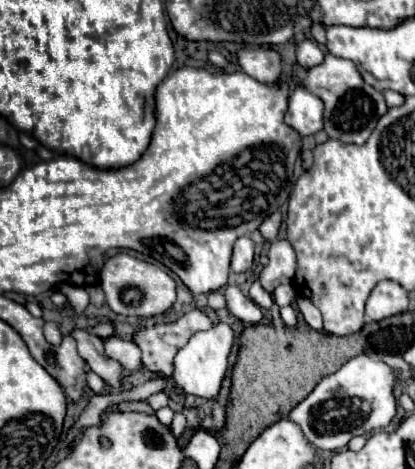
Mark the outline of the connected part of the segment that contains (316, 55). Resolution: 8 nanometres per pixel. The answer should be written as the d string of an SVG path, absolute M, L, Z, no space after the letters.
M301 40L297 46L297 62L303 68L313 68L317 64L321 64L325 58L325 52L319 44L315 44L315 40Z

